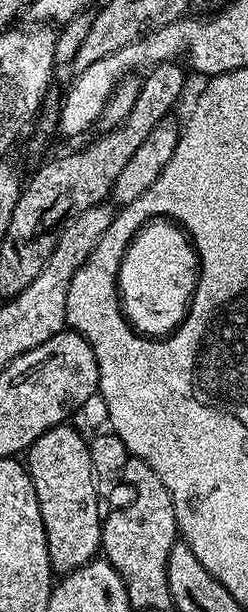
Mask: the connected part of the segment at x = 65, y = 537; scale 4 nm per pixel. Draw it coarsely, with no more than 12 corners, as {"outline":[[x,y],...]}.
{"outline":[[56,425],[27,450],[49,562],[94,560],[103,518],[89,441]]}

